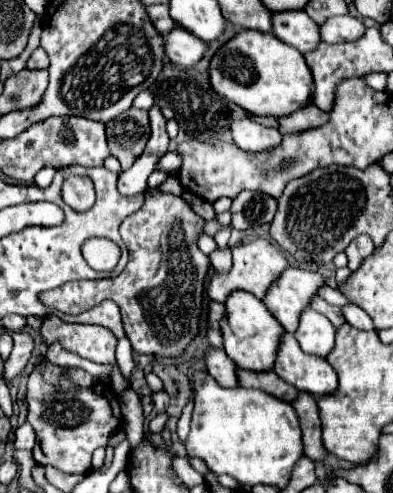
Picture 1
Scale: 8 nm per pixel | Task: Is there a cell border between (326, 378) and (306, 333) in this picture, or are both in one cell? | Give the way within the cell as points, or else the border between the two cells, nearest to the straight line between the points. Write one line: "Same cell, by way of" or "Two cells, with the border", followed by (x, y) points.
Two cells, with the border (294, 333), (303, 352), (326, 358)

